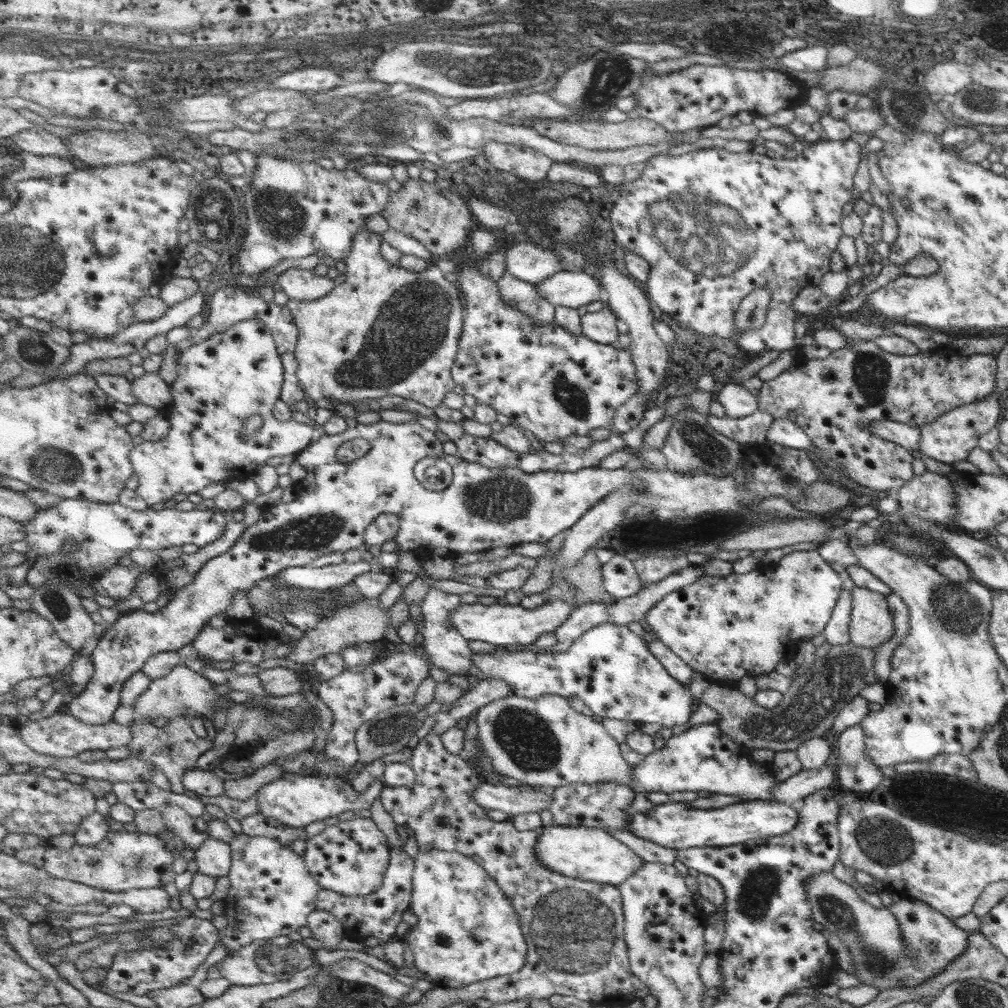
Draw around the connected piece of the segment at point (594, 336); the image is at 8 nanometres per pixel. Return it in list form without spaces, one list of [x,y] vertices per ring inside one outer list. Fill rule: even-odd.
[[[607,305],[600,312],[590,312],[583,316],[584,335],[596,342],[618,346],[620,340],[620,330],[618,330],[618,320],[621,320]]]

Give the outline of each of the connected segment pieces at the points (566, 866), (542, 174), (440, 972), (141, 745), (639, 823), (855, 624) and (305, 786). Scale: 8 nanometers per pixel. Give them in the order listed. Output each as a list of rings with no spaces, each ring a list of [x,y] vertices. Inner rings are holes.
[[[550,825],[540,829],[542,836],[538,845],[541,860],[553,870],[574,878],[621,885],[645,865],[644,858],[638,856],[628,844],[614,838],[605,829],[588,825]]]
[[[492,141],[485,146],[485,156],[503,174],[509,172],[516,179],[540,182],[548,178],[555,160],[531,146]]]
[[[448,850],[420,851],[415,859],[415,892],[412,908],[419,922],[401,938],[413,949],[415,964],[446,988],[464,988],[476,981],[519,973],[526,965],[530,946],[512,899],[500,883],[475,859]]]
[[[136,717],[131,728],[134,734],[132,743],[129,745],[132,757],[154,763],[156,767],[161,769],[171,784],[172,792],[183,792],[183,794],[186,792],[183,779],[187,770],[196,766],[196,762],[200,760],[202,754],[214,748],[213,738],[200,738],[192,728],[191,719],[185,717],[168,721],[164,728],[156,726],[152,721]]]
[[[743,800],[719,809],[700,809],[697,803],[683,801],[660,804],[648,813],[632,814],[631,832],[679,852],[692,847],[732,846],[762,837],[780,836],[794,829],[796,819],[798,810],[768,801]]]
[[[854,586],[850,594],[850,642],[874,649],[886,644],[894,636],[894,623],[885,596],[862,586]]]
[[[286,773],[285,777],[266,784],[258,792],[259,812],[292,828],[306,827],[316,820],[329,823],[336,821],[337,816],[348,810],[358,813],[360,809],[370,809],[384,790],[384,783],[384,780],[378,780],[365,794],[359,794],[353,788],[352,782],[343,778]]]

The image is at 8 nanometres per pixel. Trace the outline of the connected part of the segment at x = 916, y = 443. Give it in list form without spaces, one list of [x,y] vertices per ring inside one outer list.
[[[880,420],[880,422],[870,422],[866,429],[884,440],[895,442],[910,452],[920,451],[920,429],[918,427],[893,420]]]

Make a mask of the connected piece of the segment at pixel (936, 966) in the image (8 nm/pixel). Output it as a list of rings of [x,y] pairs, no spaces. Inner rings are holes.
[[[900,896],[900,900],[893,902],[889,910],[900,926],[902,942],[906,948],[904,954],[914,962],[912,968],[902,973],[902,988],[916,988],[928,982],[968,948],[968,931],[954,925],[951,919],[924,901]]]

